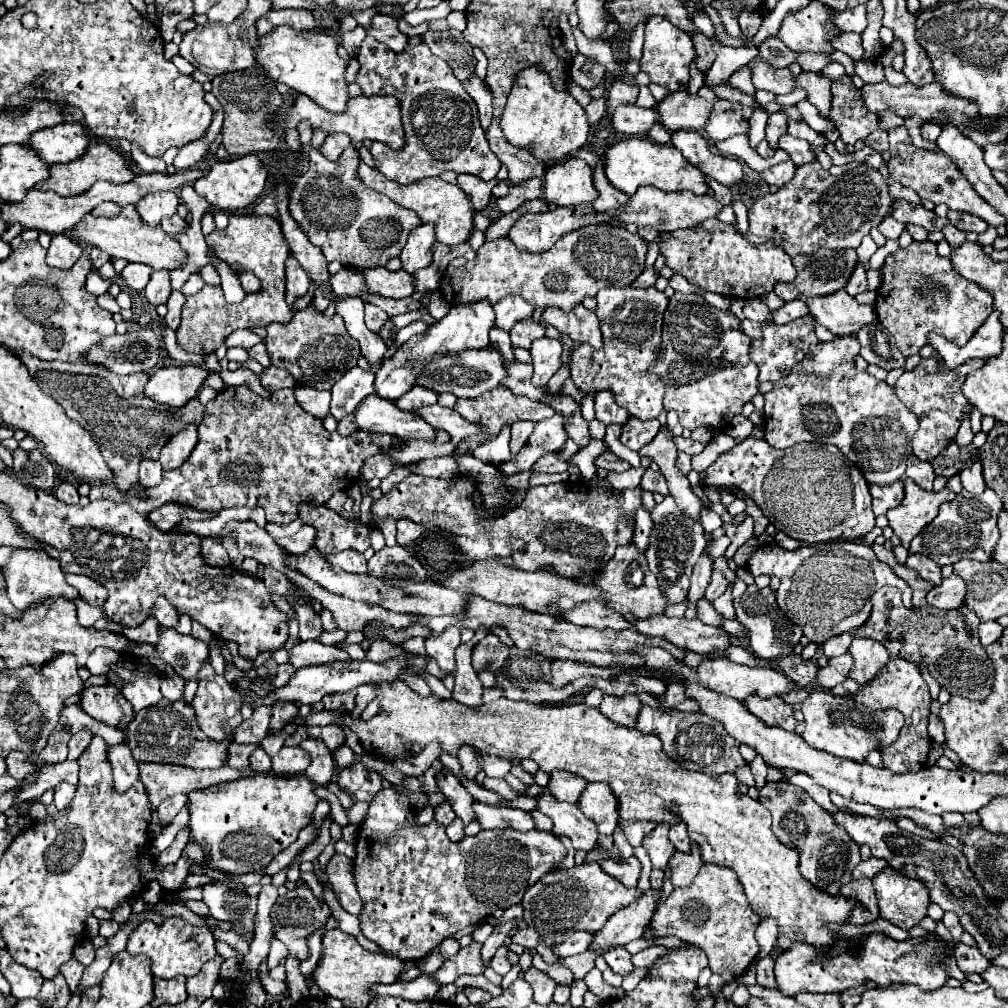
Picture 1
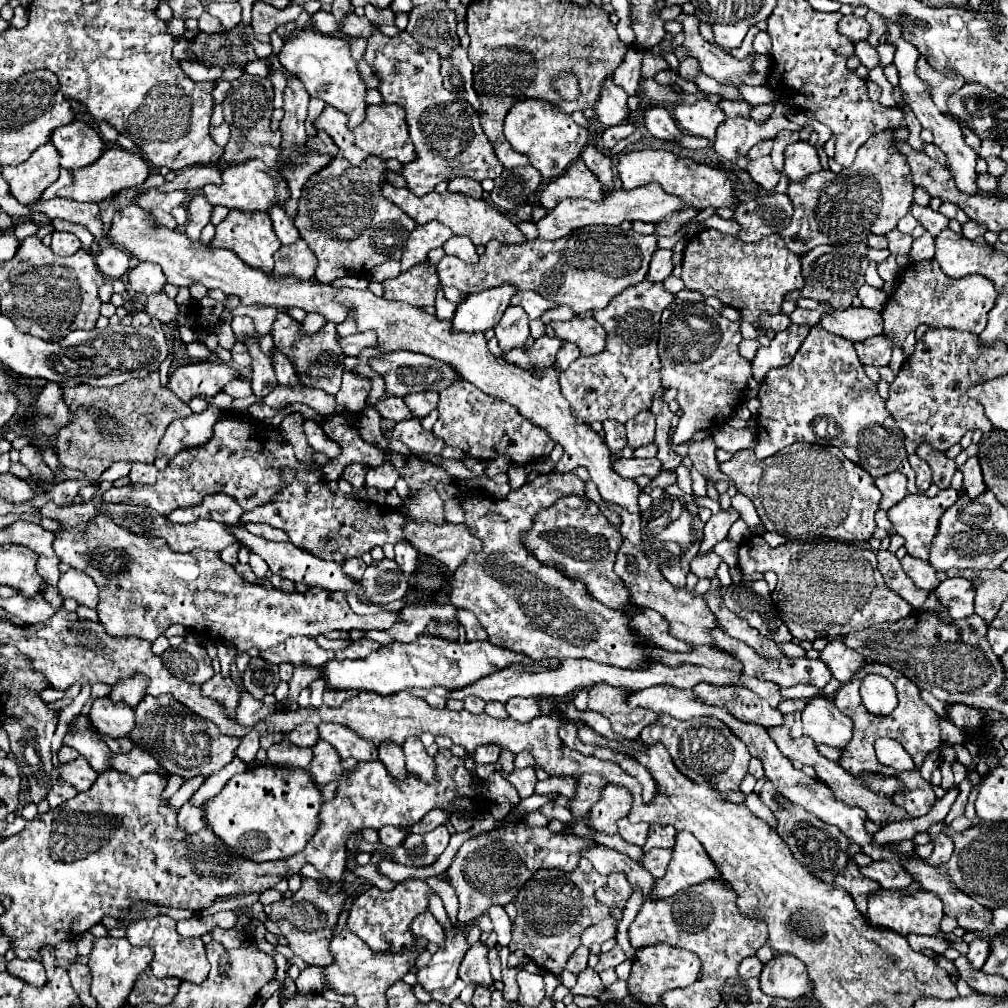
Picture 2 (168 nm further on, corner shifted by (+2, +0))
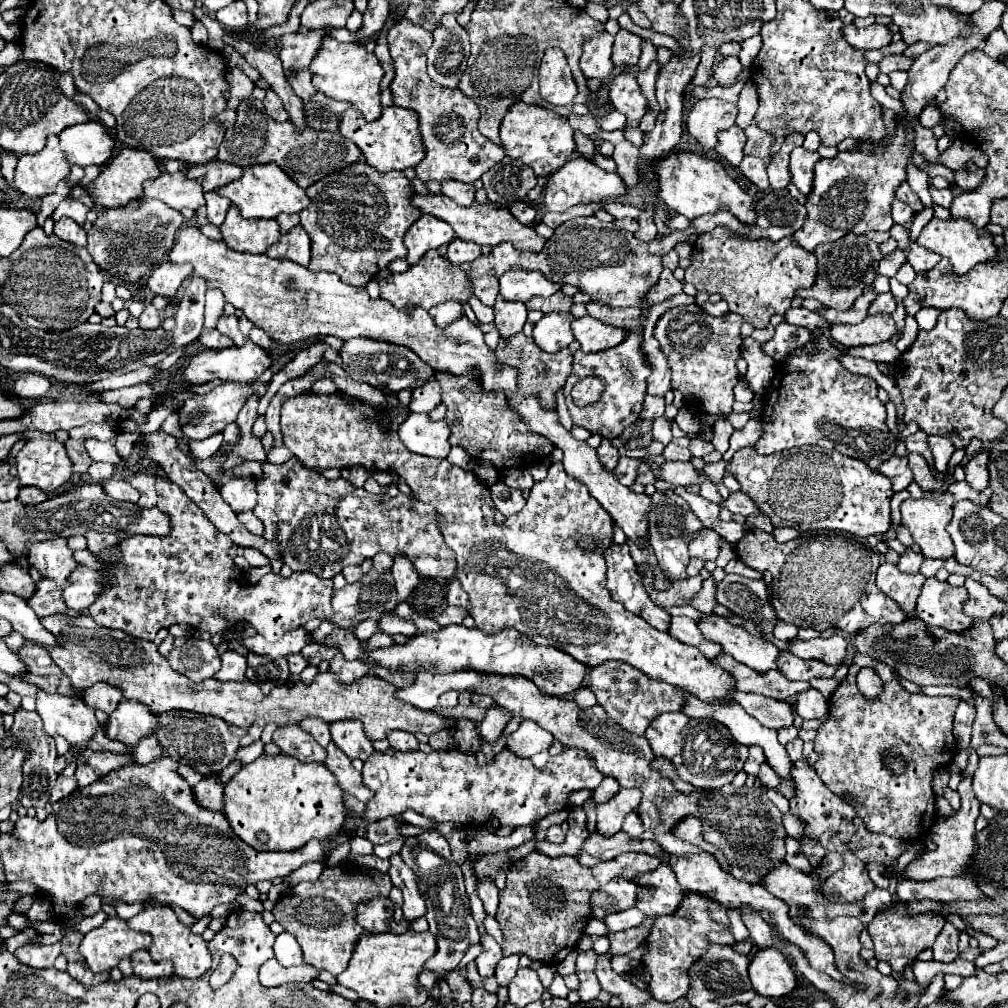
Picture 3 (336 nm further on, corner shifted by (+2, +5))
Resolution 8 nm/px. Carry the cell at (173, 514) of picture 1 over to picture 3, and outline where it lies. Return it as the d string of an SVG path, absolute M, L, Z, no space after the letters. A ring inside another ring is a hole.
M227 482L227 486L221 486L221 496L227 500L227 504L233 508L235 514L253 510L257 502L255 488L247 486L245 482Z

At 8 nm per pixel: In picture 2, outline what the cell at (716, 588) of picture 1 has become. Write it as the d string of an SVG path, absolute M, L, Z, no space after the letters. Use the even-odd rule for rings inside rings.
M711 549L709 553L697 557L697 559L691 559L691 571L697 575L697 577L707 577L707 579L713 579L715 573L717 573L717 567L721 563L721 557Z

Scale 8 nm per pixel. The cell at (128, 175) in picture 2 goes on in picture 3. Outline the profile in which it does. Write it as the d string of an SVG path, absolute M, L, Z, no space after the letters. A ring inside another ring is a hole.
M123 148L117 156L113 156L107 164L101 166L101 172L99 176L89 182L89 184L79 184L83 190L89 192L91 200L95 204L101 204L105 208L117 208L117 206L123 206L135 198L141 196L143 192L143 182L145 180L151 180L151 178L157 178L161 174L159 170L159 164L157 160L153 158L153 154L147 154L145 150L135 150L135 148Z

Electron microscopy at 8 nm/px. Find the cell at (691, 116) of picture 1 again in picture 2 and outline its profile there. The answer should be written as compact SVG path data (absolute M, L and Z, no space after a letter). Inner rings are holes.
M697 101L697 103L679 103L673 111L677 123L685 133L695 137L705 137L711 143L715 141L715 129L719 123L723 123L725 113L719 105L713 105L709 101Z

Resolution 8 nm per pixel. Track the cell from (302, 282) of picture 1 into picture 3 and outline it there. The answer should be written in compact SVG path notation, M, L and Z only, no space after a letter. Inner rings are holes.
M295 226L291 232L283 234L281 240L267 250L267 256L271 258L285 258L291 262L297 262L301 266L309 266L311 262L311 240L303 226Z

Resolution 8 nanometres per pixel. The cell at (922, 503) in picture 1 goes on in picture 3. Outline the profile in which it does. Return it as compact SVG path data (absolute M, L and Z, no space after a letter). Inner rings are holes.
M955 482L949 490L945 490L939 496L927 496L927 498L921 498L921 500L907 498L901 504L901 520L903 520L903 526L911 532L915 544L919 544L925 558L949 558L949 556L953 556L953 542L951 542L951 538L947 538L945 526L951 520L953 504L959 502L959 500L973 500L973 502L989 504L989 498L991 498L989 488L977 492L967 482Z

